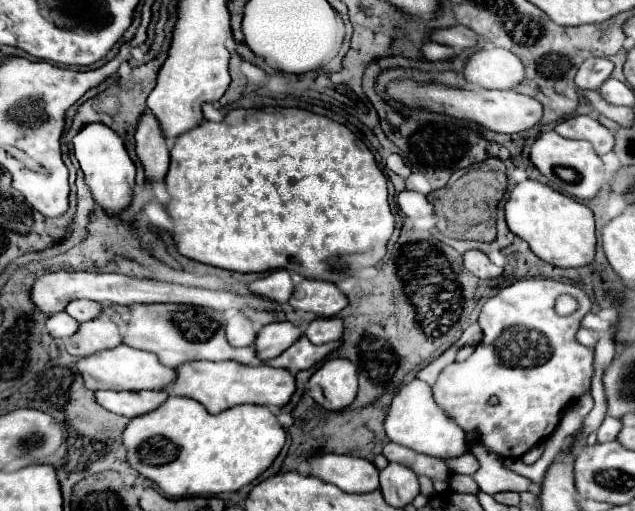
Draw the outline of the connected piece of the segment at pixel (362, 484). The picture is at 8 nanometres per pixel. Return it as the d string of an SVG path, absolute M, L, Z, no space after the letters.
M320 454L306 460L310 476L318 476L344 492L372 492L379 488L379 470L366 458Z

